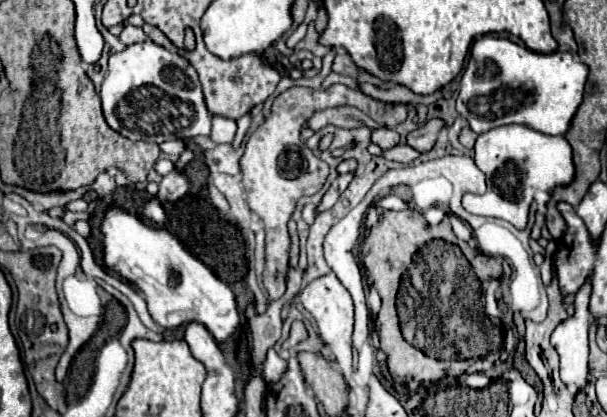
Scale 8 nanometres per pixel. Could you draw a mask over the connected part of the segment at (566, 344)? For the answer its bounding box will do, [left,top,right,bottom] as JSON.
[551,280,591,390]

